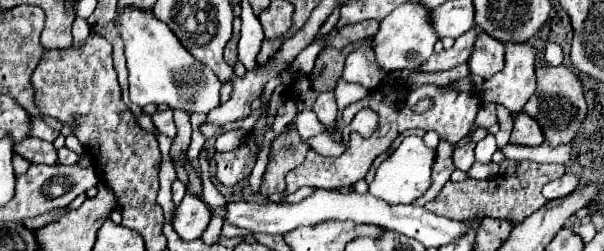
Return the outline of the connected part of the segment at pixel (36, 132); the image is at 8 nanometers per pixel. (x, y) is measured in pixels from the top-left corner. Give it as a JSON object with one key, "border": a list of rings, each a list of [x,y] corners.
{"border":[[[31,117],[31,137],[37,137],[37,139],[43,139],[43,141],[49,141],[53,143],[57,137],[59,137],[59,131],[53,131],[49,129],[41,117]]]}

